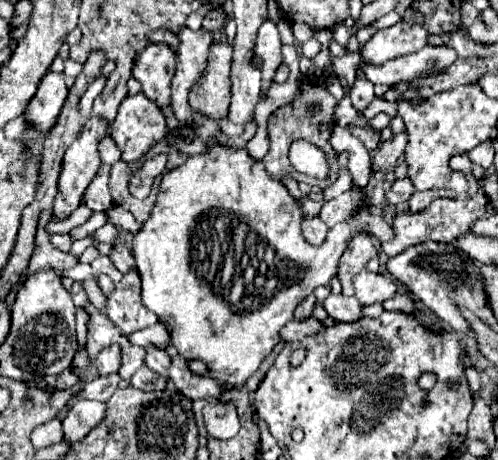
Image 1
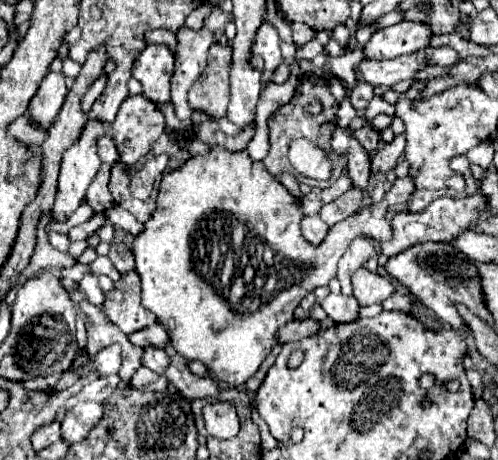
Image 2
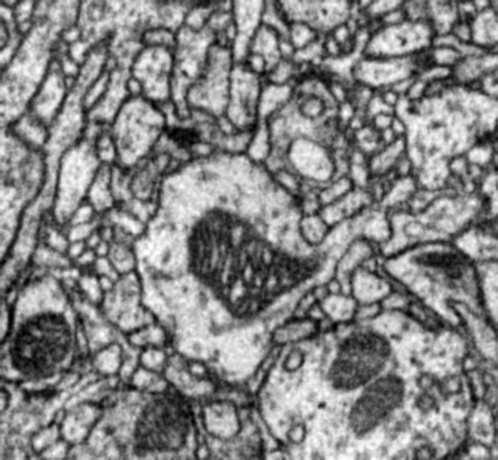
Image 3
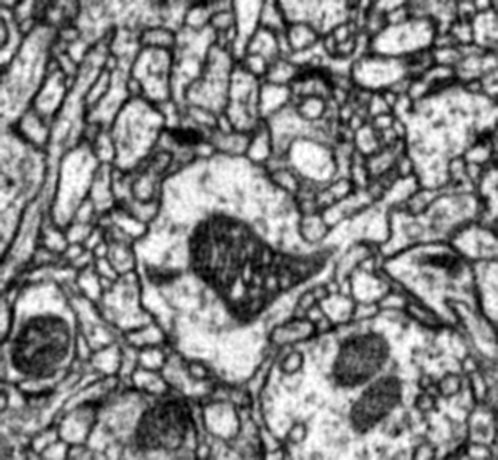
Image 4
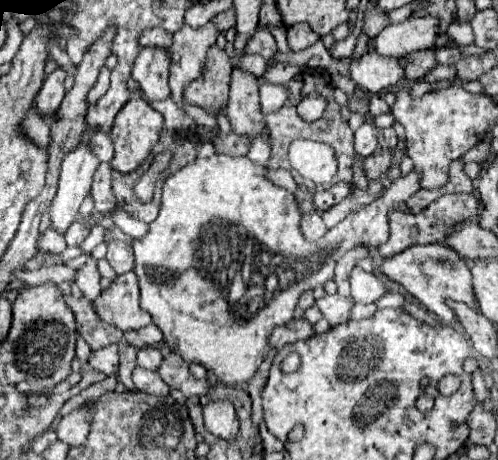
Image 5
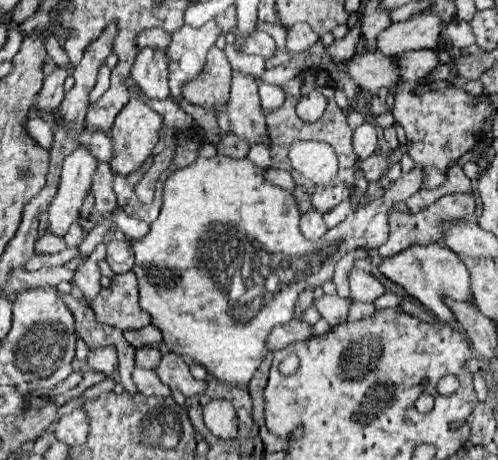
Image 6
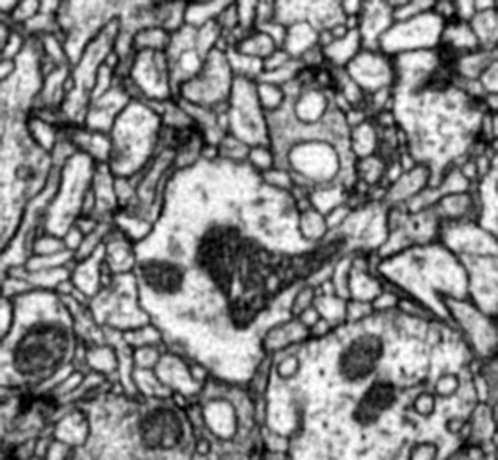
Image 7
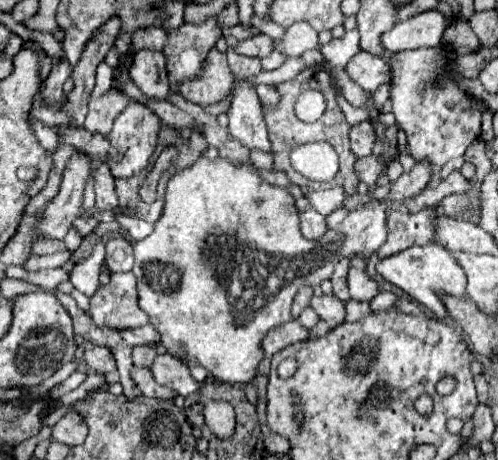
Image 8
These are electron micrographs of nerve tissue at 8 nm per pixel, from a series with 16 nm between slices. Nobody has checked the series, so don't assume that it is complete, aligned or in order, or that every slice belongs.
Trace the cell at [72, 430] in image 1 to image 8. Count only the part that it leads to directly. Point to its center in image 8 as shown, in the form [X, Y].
[71, 431]

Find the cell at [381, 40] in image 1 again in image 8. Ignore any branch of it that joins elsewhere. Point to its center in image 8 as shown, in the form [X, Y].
[425, 30]

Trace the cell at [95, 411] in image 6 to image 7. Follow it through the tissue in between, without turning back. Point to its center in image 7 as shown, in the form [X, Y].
[148, 443]

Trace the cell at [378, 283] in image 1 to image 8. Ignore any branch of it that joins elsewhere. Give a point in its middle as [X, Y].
[362, 288]

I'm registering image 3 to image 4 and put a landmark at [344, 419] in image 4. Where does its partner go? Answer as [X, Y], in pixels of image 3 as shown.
[344, 419]

